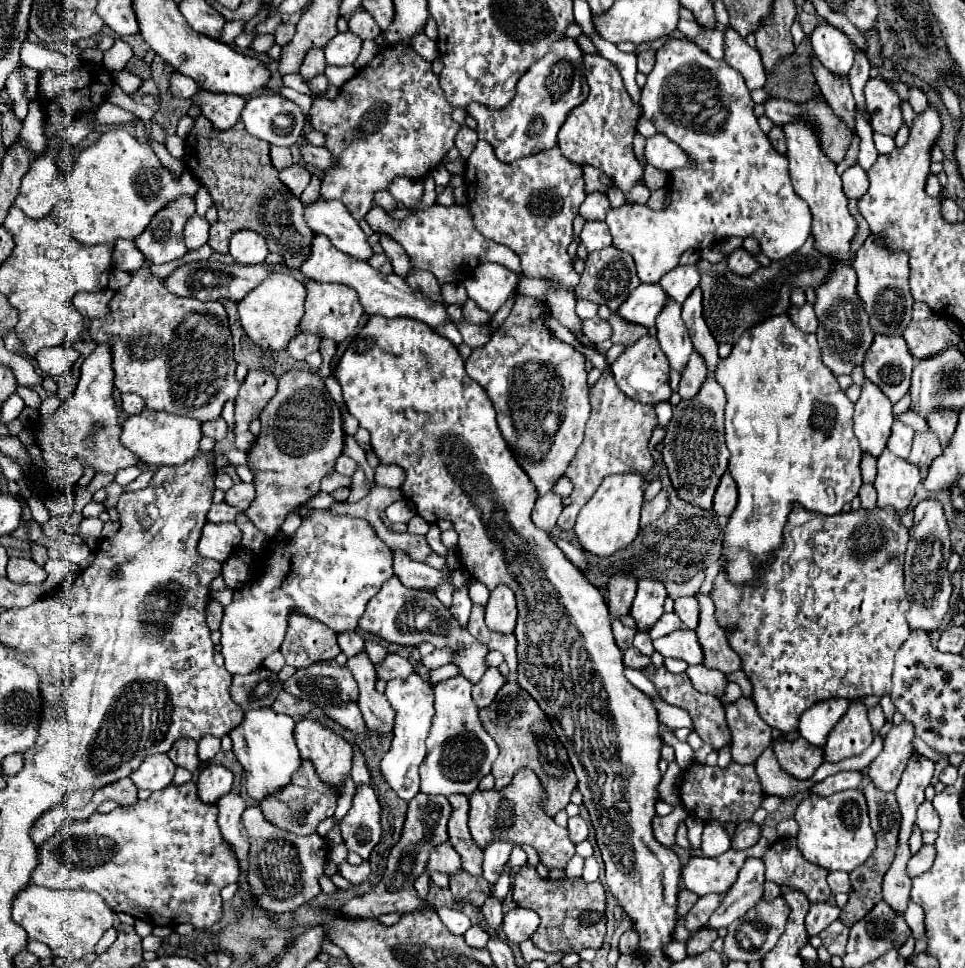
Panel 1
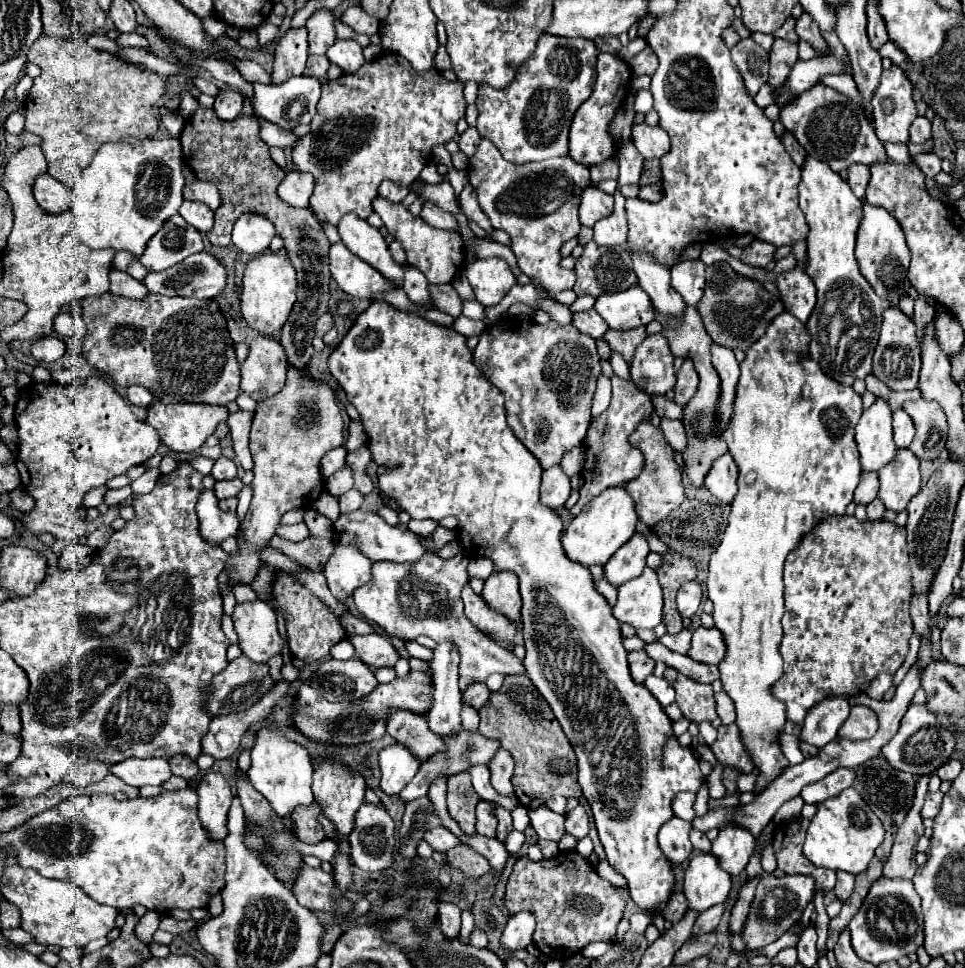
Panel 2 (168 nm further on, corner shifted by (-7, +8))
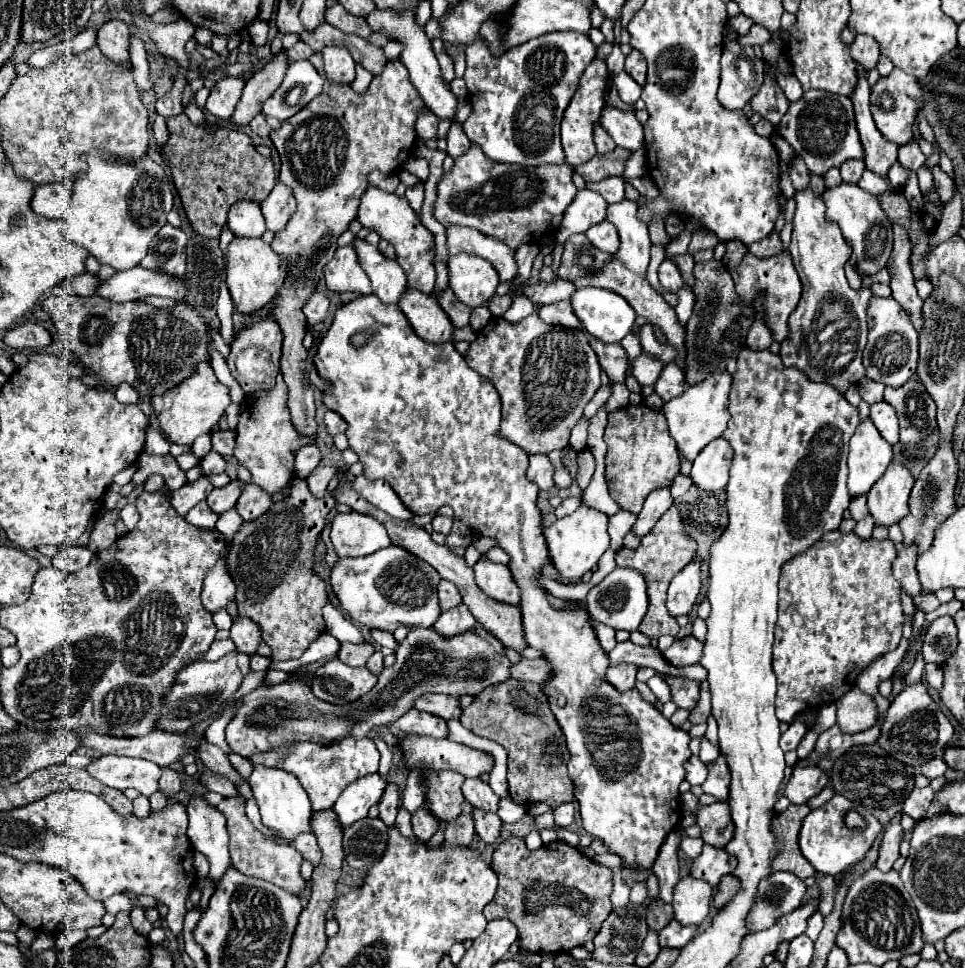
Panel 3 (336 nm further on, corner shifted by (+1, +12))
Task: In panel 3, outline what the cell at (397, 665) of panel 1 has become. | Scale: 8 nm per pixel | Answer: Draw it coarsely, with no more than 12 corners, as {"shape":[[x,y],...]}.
{"shape":[[344,642],[338,658],[348,666],[364,666],[374,646]]}

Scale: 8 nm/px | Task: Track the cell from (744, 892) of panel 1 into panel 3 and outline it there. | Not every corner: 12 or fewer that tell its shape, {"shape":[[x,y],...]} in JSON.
{"shape":[[672,920],[660,930],[660,946],[684,948],[698,926]]}

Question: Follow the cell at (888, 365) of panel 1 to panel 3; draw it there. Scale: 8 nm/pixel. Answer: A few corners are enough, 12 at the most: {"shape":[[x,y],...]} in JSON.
{"shape":[[894,298],[868,306],[866,378],[914,376],[918,334]]}

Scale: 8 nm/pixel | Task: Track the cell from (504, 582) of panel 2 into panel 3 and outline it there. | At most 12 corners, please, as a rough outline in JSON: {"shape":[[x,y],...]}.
{"shape":[[482,556],[474,566],[476,584],[492,600],[520,602],[508,566]]}

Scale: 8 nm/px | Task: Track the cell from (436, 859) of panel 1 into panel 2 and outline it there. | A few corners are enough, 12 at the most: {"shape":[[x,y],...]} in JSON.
{"shape":[[442,826],[426,830],[424,840],[436,852],[446,852],[458,844],[454,834]]}

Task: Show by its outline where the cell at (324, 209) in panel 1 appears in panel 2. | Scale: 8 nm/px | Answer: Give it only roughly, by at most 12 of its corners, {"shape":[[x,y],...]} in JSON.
{"shape":[[356,214],[338,224],[342,244],[394,288],[404,266],[396,264],[382,234]]}

